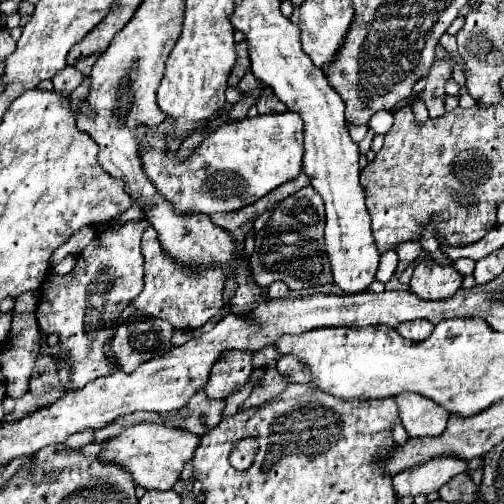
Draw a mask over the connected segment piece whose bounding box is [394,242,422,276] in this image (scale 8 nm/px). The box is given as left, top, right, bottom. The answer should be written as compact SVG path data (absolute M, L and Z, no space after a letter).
M404 242L404 244L398 244L394 250L396 250L396 254L398 254L396 276L398 276L398 272L406 270L412 262L416 262L416 258L422 254L422 246L420 246L420 242Z

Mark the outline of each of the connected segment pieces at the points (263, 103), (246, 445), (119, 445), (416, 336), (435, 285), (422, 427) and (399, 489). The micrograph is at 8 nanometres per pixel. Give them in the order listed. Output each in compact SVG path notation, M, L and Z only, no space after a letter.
M266 94L266 96L262 96L260 100L258 100L258 104L256 104L256 108L258 108L258 114L268 114L268 112L286 112L288 108L274 96L274 94Z
M254 436L246 440L238 440L238 444L234 444L234 452L230 454L230 464L236 470L248 470L254 462L256 448L258 448L258 440L254 440Z
M140 422L134 426L126 426L118 436L108 438L102 444L100 458L130 472L136 486L142 486L146 490L170 490L174 482L180 478L186 460L190 460L192 452L199 446L200 439L200 436L192 432L172 428L166 424Z
M414 320L414 322L410 322L410 330L404 326L404 328L398 330L398 332L402 332L402 336L406 336L406 340L420 342L420 340L428 338L432 330L434 330L434 326L432 326L428 320Z
M422 260L420 264L416 264L408 286L420 298L444 300L454 296L460 284L462 284L462 276L452 266L442 268L432 260Z
M402 392L396 396L396 402L400 408L402 426L410 438L438 436L444 432L450 414L432 400L426 400L424 396L412 392Z
M438 456L434 460L416 464L414 468L402 470L402 474L396 474L394 490L398 496L430 494L440 490L440 486L464 470L468 470L466 460L458 456Z

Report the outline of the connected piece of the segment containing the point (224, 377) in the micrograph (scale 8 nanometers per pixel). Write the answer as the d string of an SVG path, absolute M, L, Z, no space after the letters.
M226 352L218 364L214 364L206 394L210 398L226 398L234 390L240 390L252 374L252 352Z

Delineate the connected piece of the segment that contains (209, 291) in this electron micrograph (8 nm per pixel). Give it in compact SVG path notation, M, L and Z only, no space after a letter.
M148 228L142 236L142 254L146 260L144 262L146 286L132 302L132 306L142 310L144 314L166 318L177 330L197 329L204 326L210 318L214 318L218 310L224 306L222 290L226 276L222 276L222 268L208 268L210 274L186 272L186 268L178 268L174 260L166 260L166 254L158 244L158 232L154 232L154 228Z

